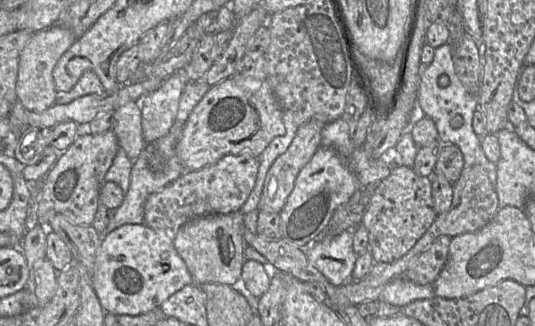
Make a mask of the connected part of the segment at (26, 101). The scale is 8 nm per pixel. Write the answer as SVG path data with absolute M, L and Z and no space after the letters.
M53 25L35 32L20 56L16 92L18 101L28 111L44 111L55 104L57 90L53 70L61 56L77 40L74 33L62 25Z

